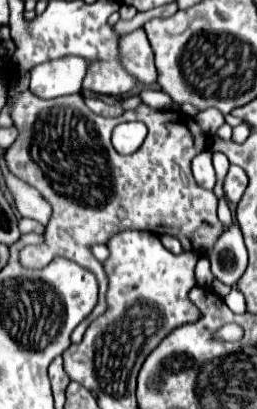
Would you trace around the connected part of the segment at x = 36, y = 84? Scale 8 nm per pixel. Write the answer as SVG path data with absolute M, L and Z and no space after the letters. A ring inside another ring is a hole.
M67 55L65 59L55 59L53 63L41 63L29 71L31 93L41 99L53 99L61 95L71 95L81 91L81 81L89 67L89 59Z

